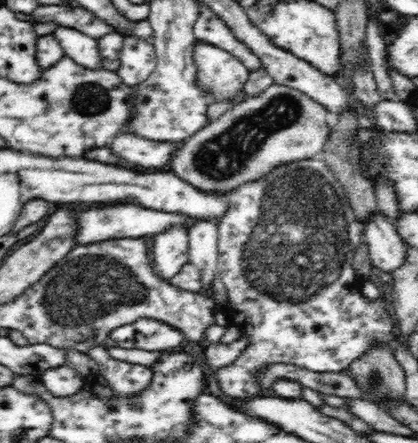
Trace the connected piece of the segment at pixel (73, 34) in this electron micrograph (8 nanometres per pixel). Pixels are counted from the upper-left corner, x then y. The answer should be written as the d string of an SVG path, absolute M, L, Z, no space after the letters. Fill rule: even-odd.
M61 26L53 31L53 35L61 43L61 47L65 50L65 56L76 64L87 69L100 69L102 59L96 38L87 36L75 28Z

